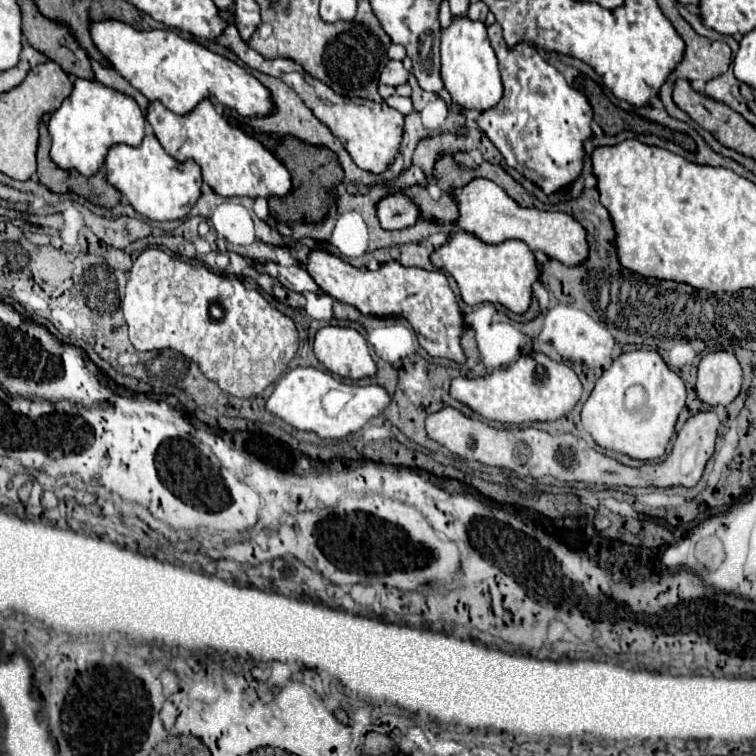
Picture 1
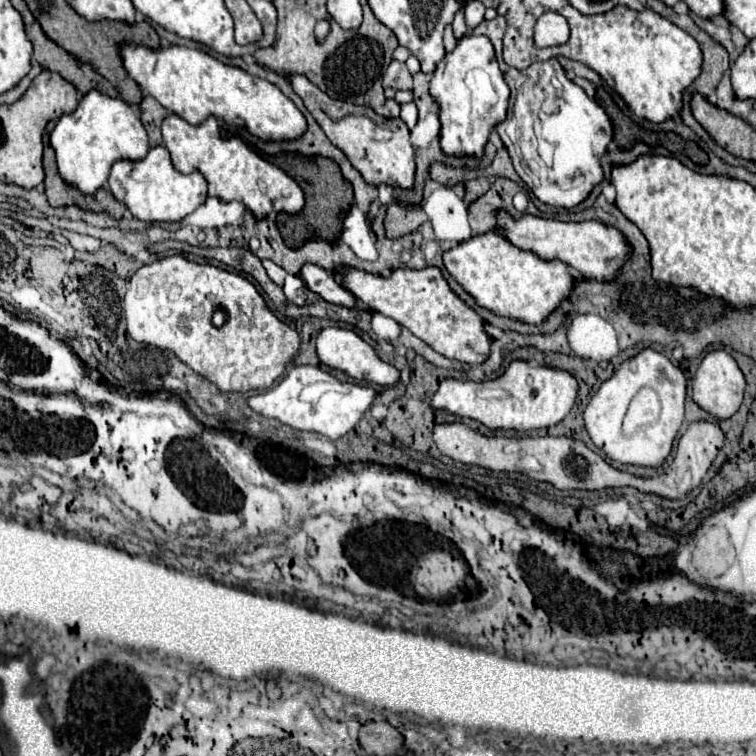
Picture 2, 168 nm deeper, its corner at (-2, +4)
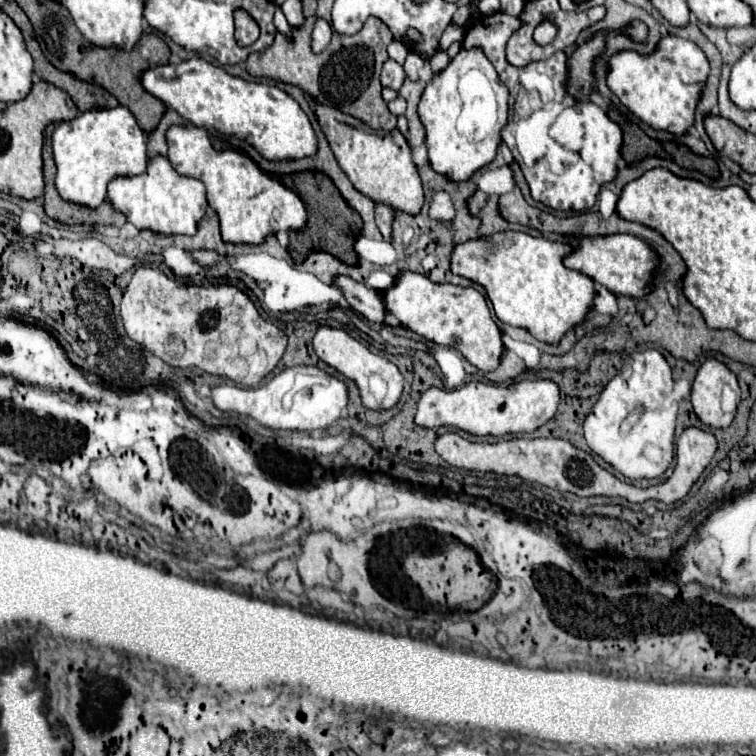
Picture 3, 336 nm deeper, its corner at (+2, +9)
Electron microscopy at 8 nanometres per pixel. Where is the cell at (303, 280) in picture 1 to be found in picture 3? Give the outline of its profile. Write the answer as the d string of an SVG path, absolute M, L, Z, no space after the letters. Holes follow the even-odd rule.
M340 276L334 280L334 286L342 288L348 304L358 310L364 318L368 318L370 322L378 322L378 324L384 324L386 322L386 304L384 300L368 290L364 284L352 280L352 278L346 278L346 276Z

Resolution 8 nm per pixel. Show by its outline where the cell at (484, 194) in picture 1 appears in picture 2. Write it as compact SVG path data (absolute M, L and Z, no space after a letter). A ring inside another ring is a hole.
M496 213L496 229L516 247L536 253L542 259L560 259L562 263L574 267L588 279L614 279L620 265L626 261L630 247L624 241L622 233L614 227L602 225L602 221L558 221L558 219L544 219L536 215L522 215L510 217L510 213Z

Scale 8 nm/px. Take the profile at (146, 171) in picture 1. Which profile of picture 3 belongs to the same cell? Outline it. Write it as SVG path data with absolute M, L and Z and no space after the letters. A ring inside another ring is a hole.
M164 156L152 158L144 174L112 180L108 184L108 202L116 212L122 212L126 220L132 222L138 230L152 230L164 236L194 236L198 222L206 216L208 210L204 184L196 178L180 176Z

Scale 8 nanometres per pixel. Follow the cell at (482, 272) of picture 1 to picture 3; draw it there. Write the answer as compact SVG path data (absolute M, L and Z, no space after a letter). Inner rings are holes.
M496 232L488 238L478 238L478 240L468 240L464 244L458 244L452 252L452 272L460 274L472 282L478 282L480 286L484 286L496 316L510 324L510 326L518 326L518 328L526 328L534 338L546 342L546 344L558 344L560 338L584 324L586 314L592 310L592 302L596 296L596 288L594 288L594 280L570 270L564 266L564 258L572 252L570 244L564 244L560 240L546 240L546 238L536 238L524 232Z

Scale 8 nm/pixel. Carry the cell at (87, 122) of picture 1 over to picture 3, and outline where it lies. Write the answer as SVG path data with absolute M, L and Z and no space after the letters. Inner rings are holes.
M128 108L88 110L70 122L60 122L52 134L52 150L58 166L56 188L64 200L98 208L106 200L106 186L118 176L136 176L148 168L146 134L138 128Z

